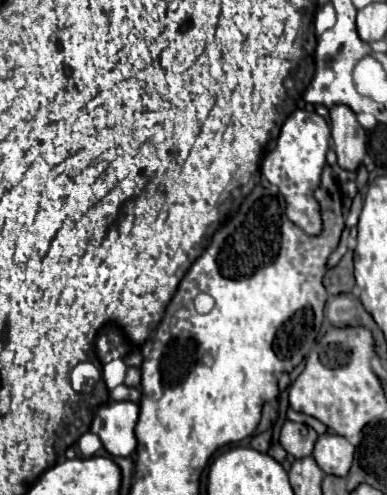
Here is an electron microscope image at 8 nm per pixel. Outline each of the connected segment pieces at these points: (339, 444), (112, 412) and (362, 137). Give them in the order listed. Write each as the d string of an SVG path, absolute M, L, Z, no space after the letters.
M324 434L318 436L312 456L324 474L346 476L354 462L354 446L344 436Z
M108 402L96 410L96 416L92 420L90 430L96 436L100 436L102 444L110 456L130 456L136 450L134 428L138 422L138 412L140 412L140 408L134 402Z
M344 106L330 108L330 118L338 166L356 172L366 154L366 132L356 122L356 116L350 108Z

